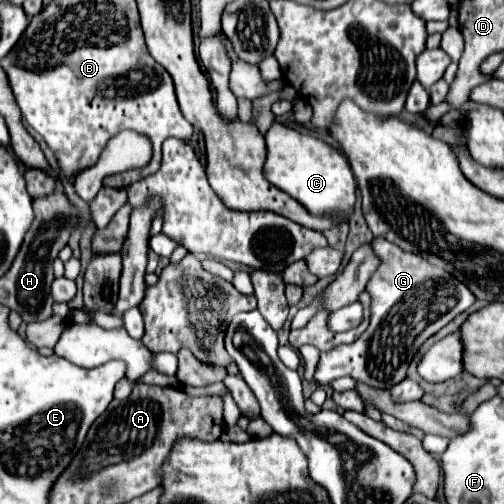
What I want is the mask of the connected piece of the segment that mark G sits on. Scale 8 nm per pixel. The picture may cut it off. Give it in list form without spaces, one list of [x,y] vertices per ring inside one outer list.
[[[380,237],[372,241],[372,247],[374,253],[380,255],[380,267],[366,285],[372,299],[370,325],[354,343],[338,345],[320,355],[314,373],[320,385],[350,375],[370,387],[390,389],[406,377],[406,369],[420,345],[476,301],[464,283],[456,281],[448,271],[430,265],[424,257],[408,253]]]

